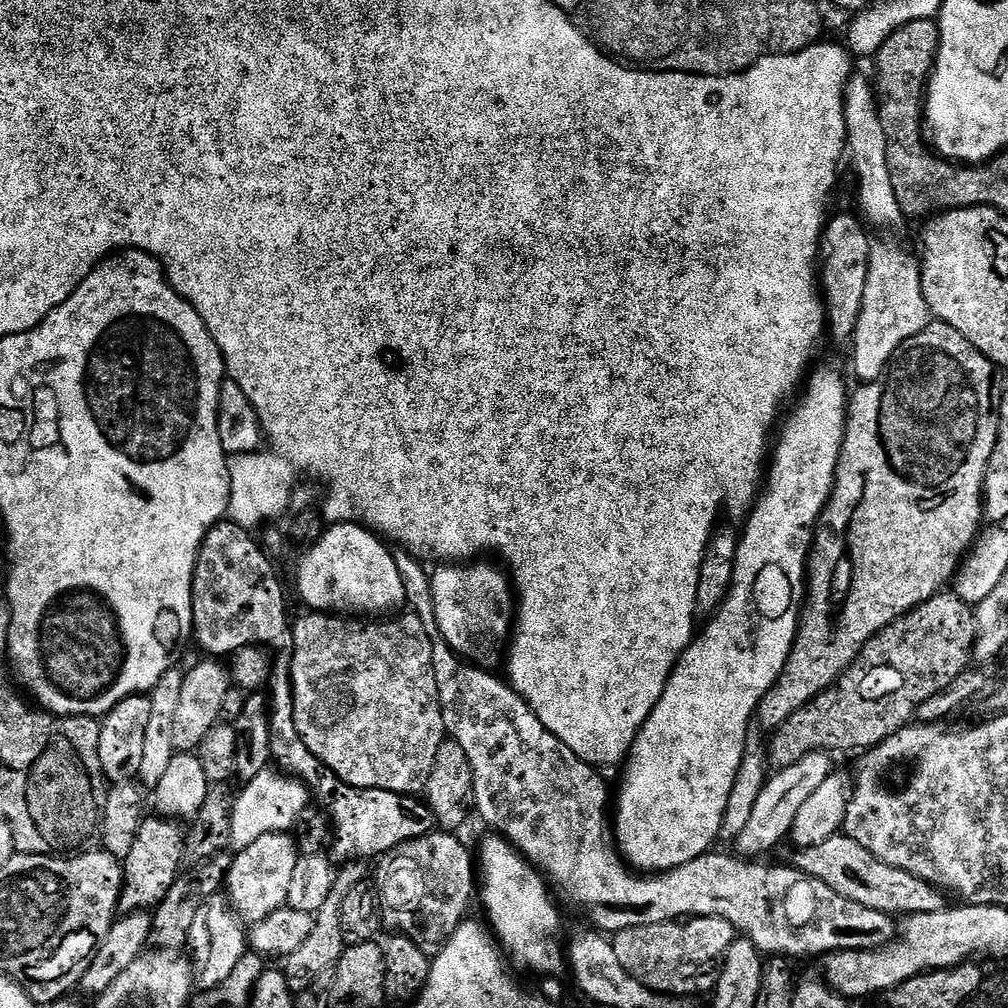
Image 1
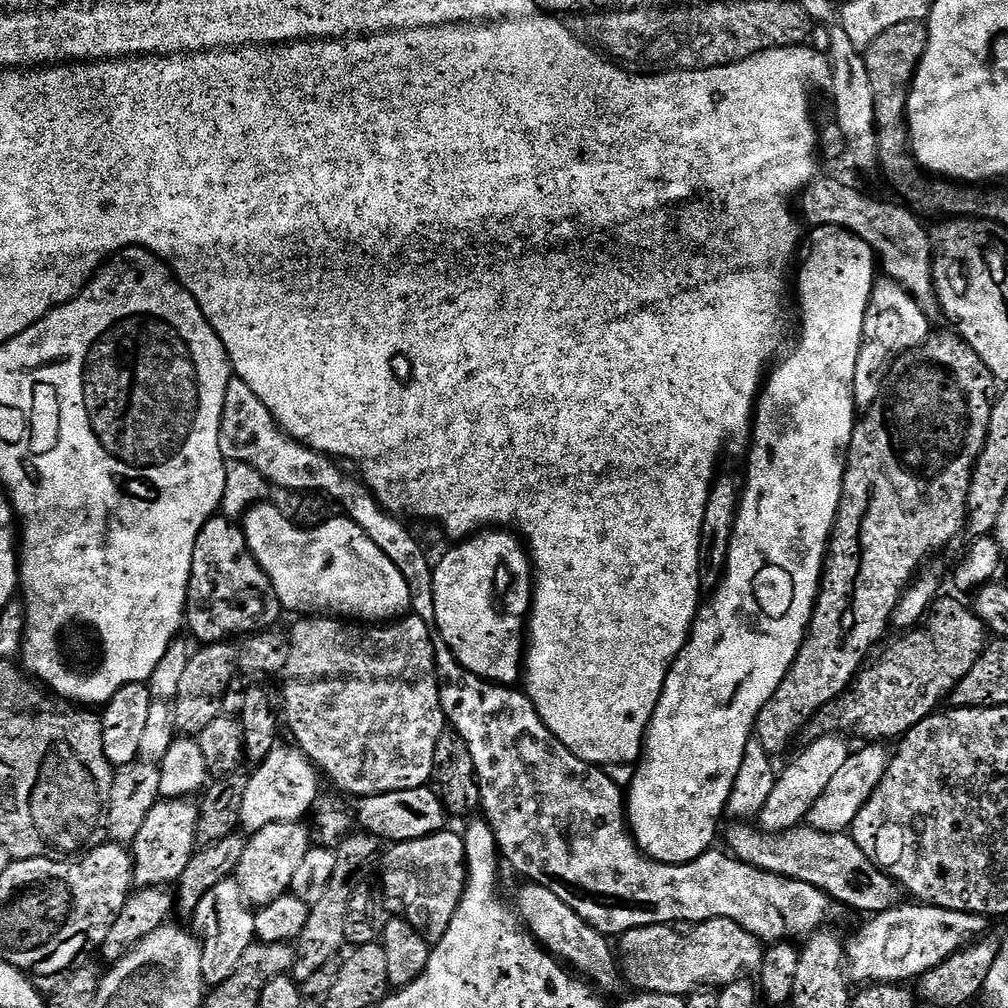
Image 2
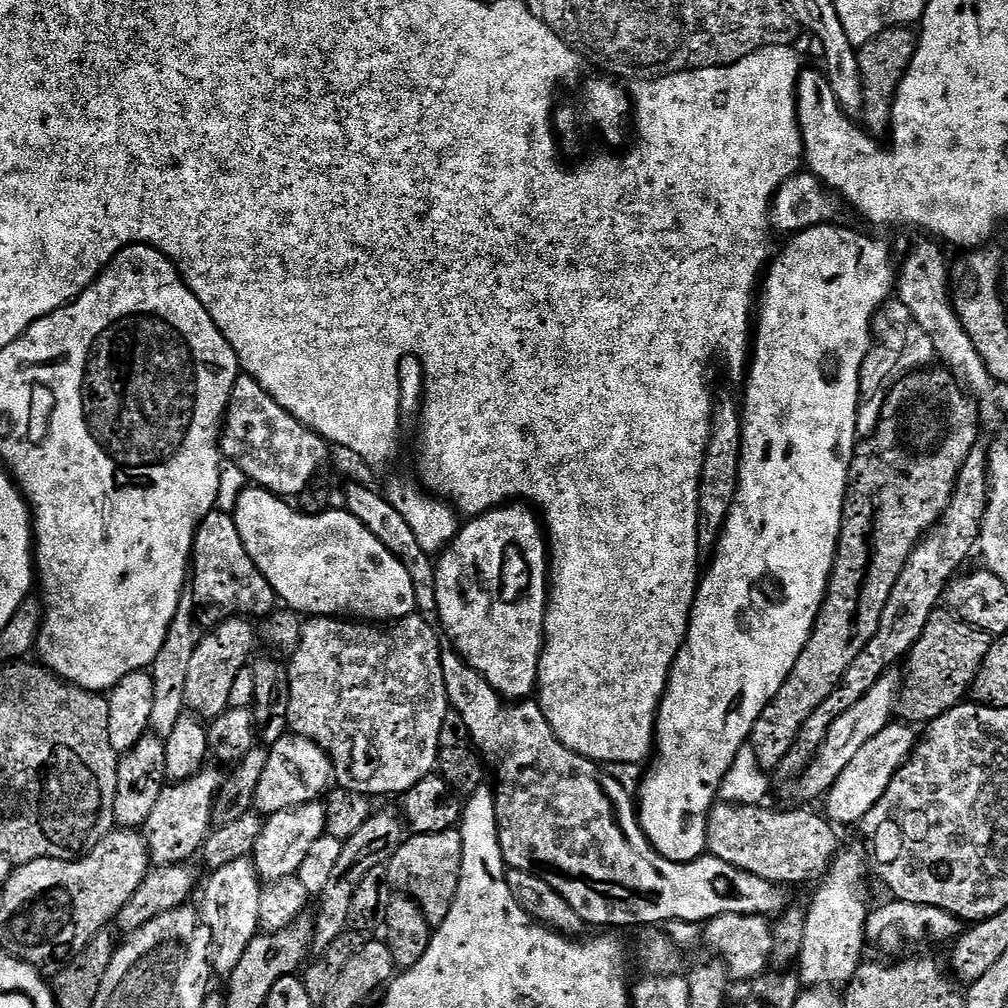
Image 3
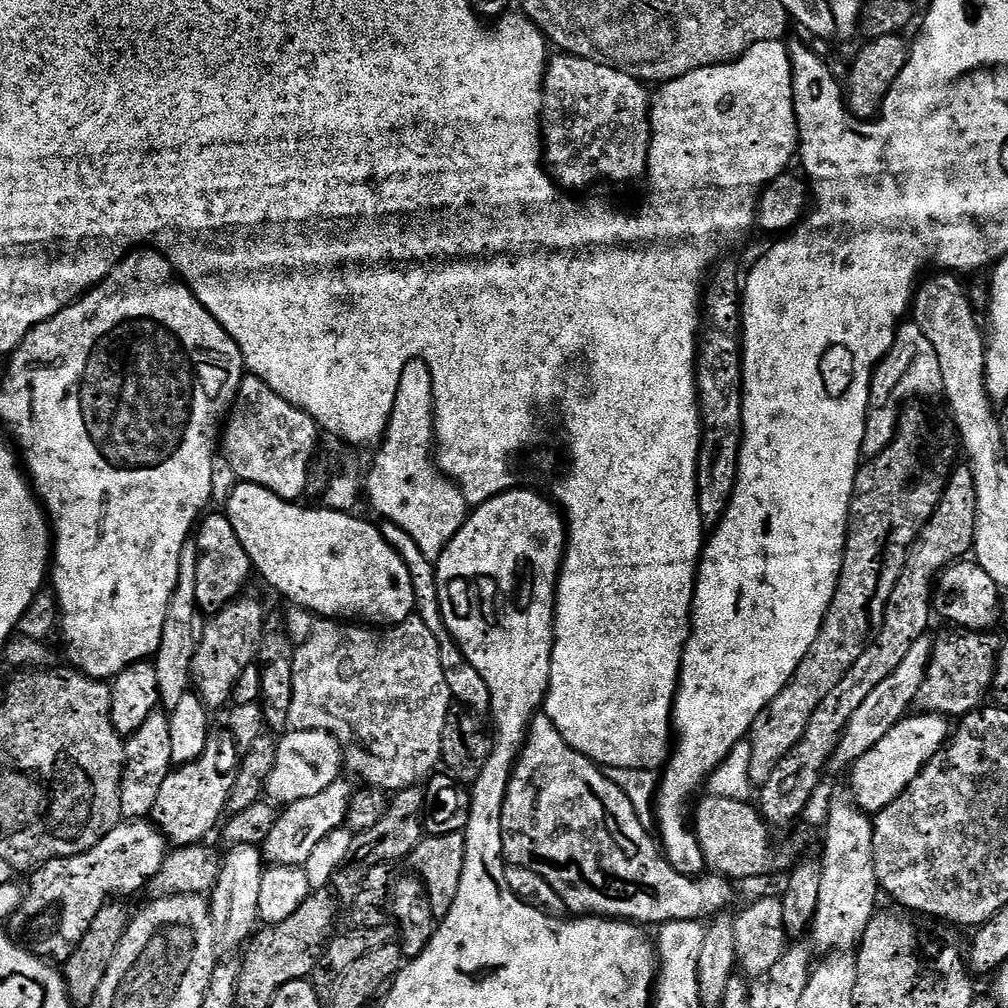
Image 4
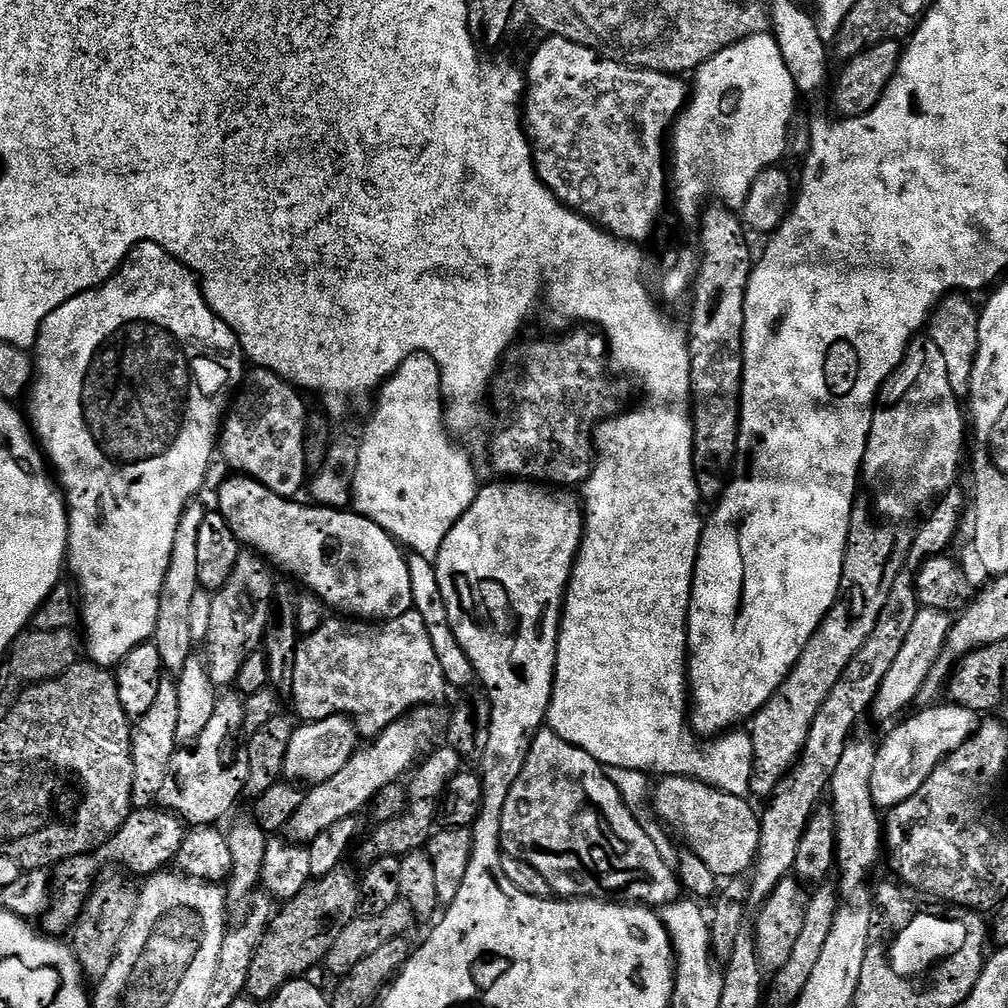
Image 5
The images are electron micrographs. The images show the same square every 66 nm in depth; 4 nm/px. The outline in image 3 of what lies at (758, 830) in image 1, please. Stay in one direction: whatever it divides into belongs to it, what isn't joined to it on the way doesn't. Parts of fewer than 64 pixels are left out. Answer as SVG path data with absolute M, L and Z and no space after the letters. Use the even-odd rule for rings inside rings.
M896 670L885 672L884 677L861 700L854 702L854 706L850 706L850 710L846 710L846 714L842 714L842 718L834 722L819 754L814 758L814 762L810 762L810 766L798 781L802 799L816 800L819 796L820 799L827 797L834 782L838 782L838 774L842 774L842 770L850 766L851 760L858 755L858 750L862 750L862 746L866 746L866 742L870 742L874 734L882 734L882 730L886 730L889 724L893 723L898 712L898 693L902 687L902 676L898 673Z

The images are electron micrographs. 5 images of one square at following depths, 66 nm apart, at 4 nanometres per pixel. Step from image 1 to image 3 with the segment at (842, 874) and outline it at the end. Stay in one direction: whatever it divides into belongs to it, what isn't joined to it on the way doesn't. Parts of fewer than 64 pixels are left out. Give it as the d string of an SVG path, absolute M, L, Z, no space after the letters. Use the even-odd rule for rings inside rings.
M720 802L708 815L707 851L722 858L722 862L730 862L730 866L766 878L777 886L819 882L828 875L842 848L836 841L837 829L821 813L820 816L804 808L771 812L768 806L759 804Z

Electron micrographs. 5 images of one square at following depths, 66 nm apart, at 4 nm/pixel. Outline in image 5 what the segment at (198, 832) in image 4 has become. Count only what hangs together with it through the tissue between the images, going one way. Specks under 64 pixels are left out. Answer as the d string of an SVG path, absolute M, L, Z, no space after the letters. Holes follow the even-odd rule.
M228 690L217 695L214 706L214 716L210 722L206 722L206 730L187 750L177 750L172 756L170 766L166 770L166 782L162 782L160 791L159 807L174 816L179 816L188 826L212 826L220 820L236 804L236 799L244 796L244 782L248 773L247 759L240 758L233 764L227 764L224 759L228 756L228 743L236 736L237 732L244 727L244 700L235 691Z

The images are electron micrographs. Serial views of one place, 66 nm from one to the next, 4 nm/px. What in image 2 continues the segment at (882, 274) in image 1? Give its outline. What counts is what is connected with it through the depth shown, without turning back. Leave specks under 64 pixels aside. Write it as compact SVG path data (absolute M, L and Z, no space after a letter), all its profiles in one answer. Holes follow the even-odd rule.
M880 278L866 310L864 319L864 341L858 354L858 366L854 374L854 394L857 409L871 408L875 400L881 399L882 389L893 371L897 360L906 352L927 342L930 335L930 321L921 306L898 281Z

